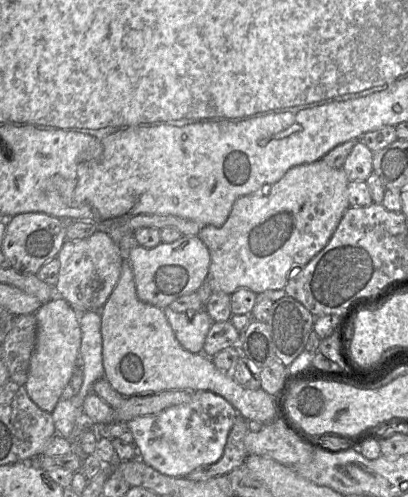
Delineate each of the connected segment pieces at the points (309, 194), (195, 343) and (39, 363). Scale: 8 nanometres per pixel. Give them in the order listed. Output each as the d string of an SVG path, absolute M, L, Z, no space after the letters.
M323 160L295 166L272 186L237 199L227 221L221 227L202 226L198 237L210 253L211 263L206 281L212 291L231 295L239 289L248 289L255 294L284 289L289 277L305 266L329 242L345 211L350 207L348 184L343 168L332 168Z
M204 309L195 312L163 310L179 343L191 353L202 353L205 338L214 323L208 313Z
M55 296L34 314L37 320L37 339L24 386L31 400L40 409L52 413L65 386L70 383L75 368L79 365L82 341L80 313L66 300Z

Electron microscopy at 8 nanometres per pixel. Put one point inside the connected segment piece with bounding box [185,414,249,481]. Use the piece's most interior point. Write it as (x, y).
(234, 455)

